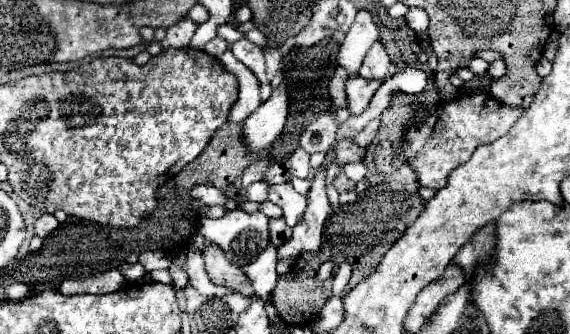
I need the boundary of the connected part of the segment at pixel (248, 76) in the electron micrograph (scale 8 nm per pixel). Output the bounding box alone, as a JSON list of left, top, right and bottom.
[220,49,260,123]

